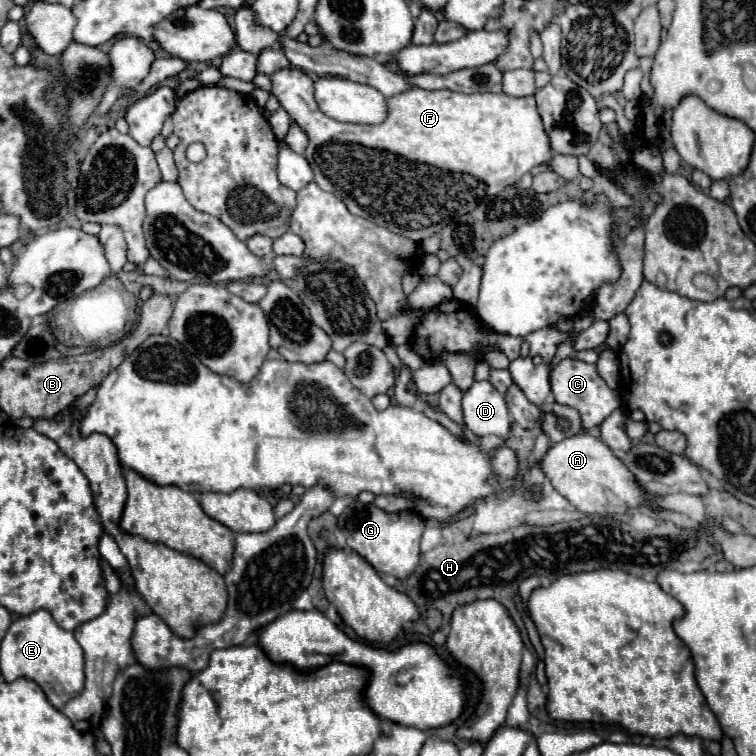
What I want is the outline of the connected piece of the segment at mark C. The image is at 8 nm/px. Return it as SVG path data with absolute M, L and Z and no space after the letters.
M564 358L552 368L550 386L552 386L554 400L558 404L572 406L572 408L576 408L580 412L584 428L600 426L620 406L618 394L612 388L608 388L608 384L598 374L596 366L594 364L586 364L582 360L576 360L576 358Z

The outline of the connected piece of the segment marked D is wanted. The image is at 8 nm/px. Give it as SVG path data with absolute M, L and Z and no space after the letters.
M474 382L472 388L462 398L462 408L464 408L464 422L466 422L468 430L474 432L476 436L494 434L498 438L508 438L508 434L510 434L510 418L508 418L506 400L496 388L492 388L490 382Z

